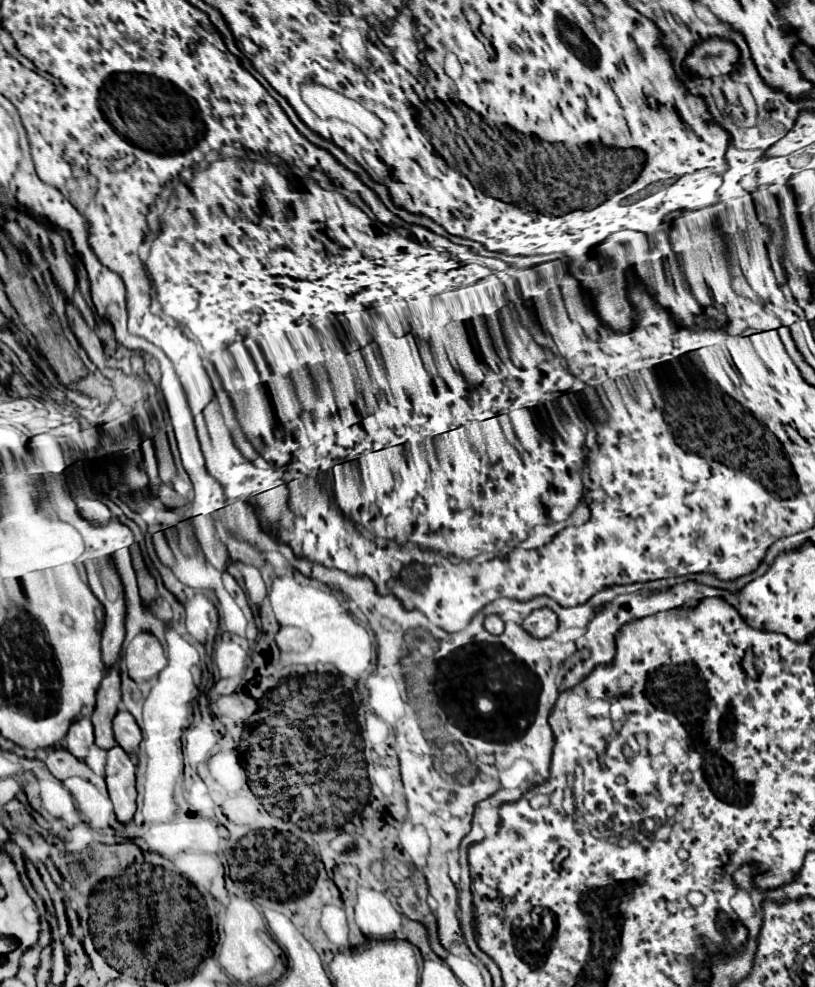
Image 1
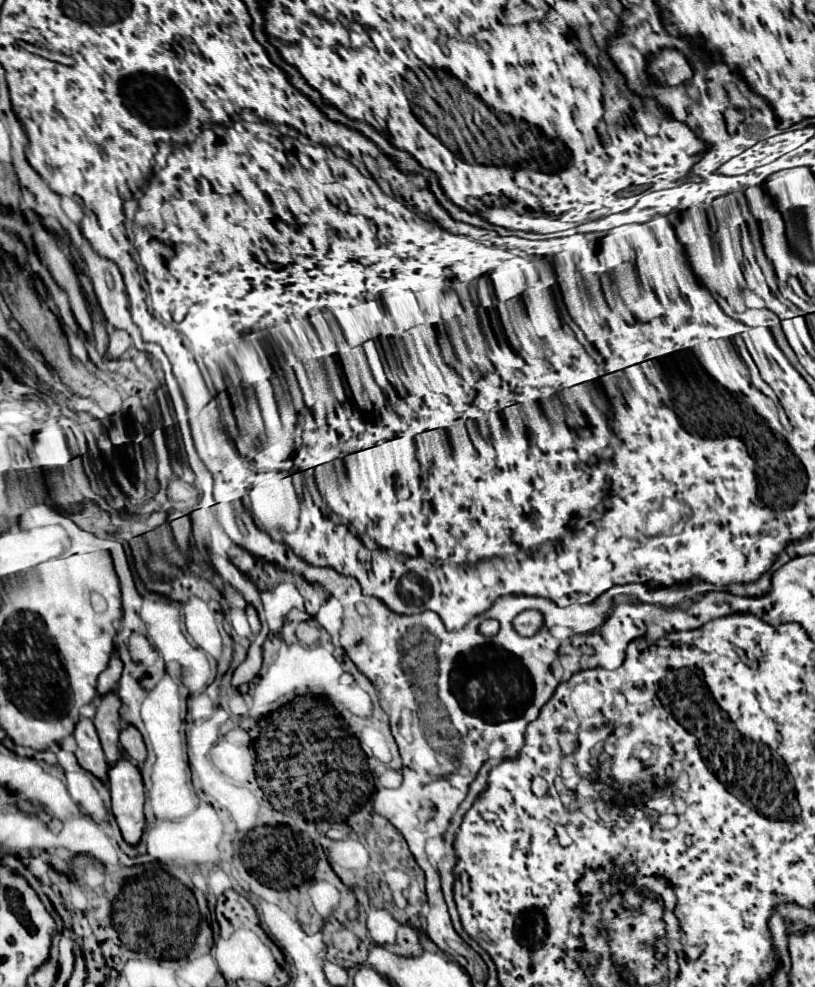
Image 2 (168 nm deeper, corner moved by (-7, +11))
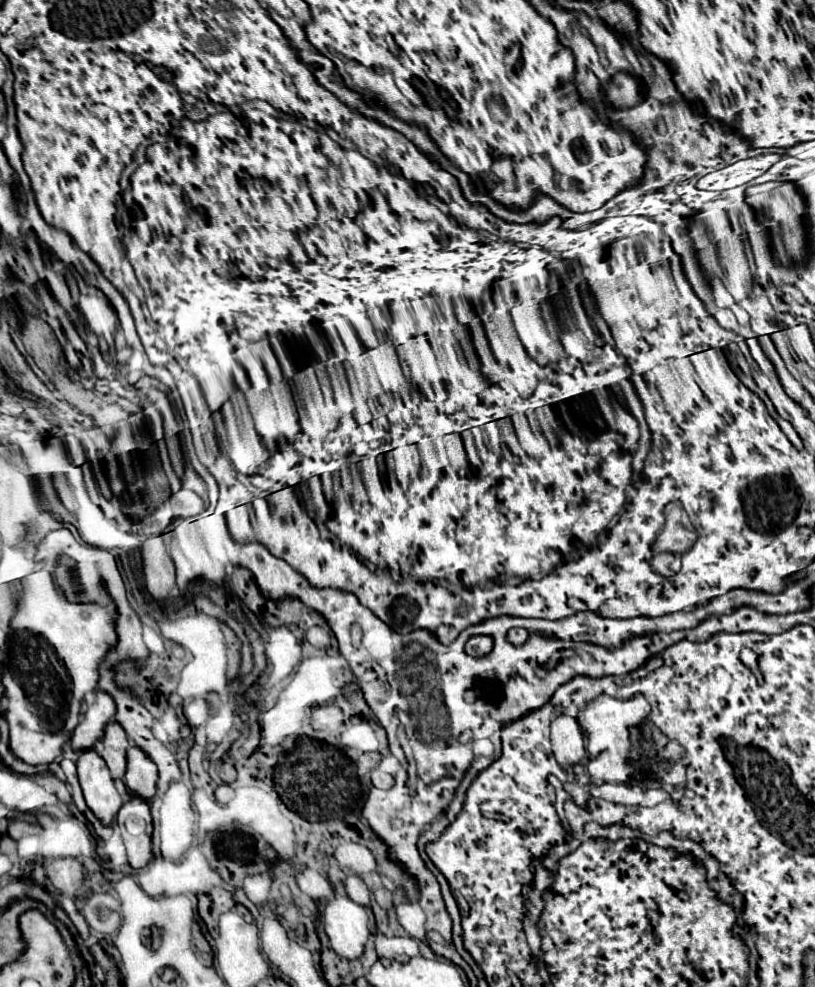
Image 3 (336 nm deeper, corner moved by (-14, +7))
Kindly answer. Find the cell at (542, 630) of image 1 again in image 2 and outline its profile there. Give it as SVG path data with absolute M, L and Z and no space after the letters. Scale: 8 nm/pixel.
M523 611L513 621L513 629L523 637L535 635L541 629L541 625L543 625L543 615L539 611Z

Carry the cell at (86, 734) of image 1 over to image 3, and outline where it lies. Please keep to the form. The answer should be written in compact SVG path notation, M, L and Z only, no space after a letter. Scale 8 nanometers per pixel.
M86 749L78 757L76 765L88 807L96 813L98 819L110 825L122 805L122 797L114 787L106 761L94 749Z

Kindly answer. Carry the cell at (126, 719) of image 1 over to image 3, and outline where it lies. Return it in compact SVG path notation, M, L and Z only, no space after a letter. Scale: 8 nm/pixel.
M140 747L128 749L128 771L126 771L126 787L134 789L134 793L142 793L142 797L150 799L156 793L158 767L150 759L146 751Z

